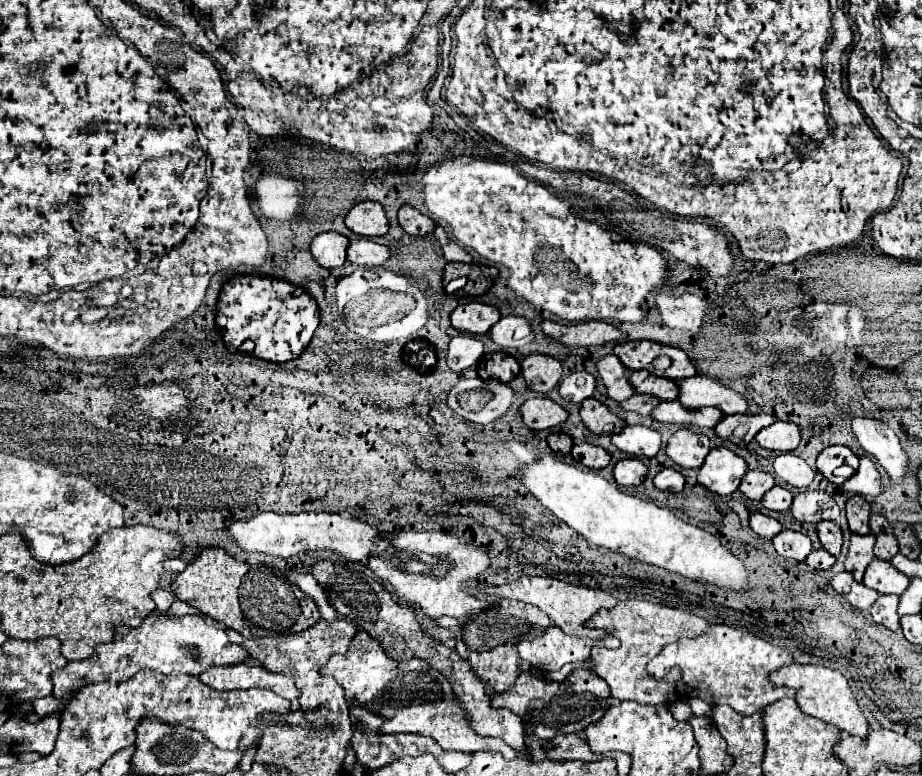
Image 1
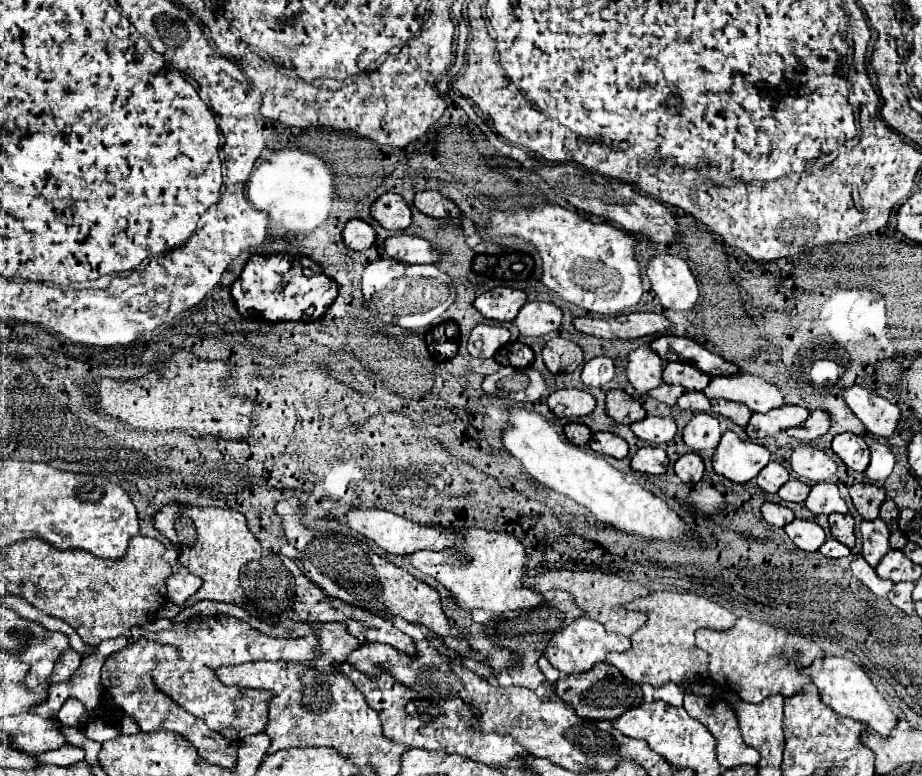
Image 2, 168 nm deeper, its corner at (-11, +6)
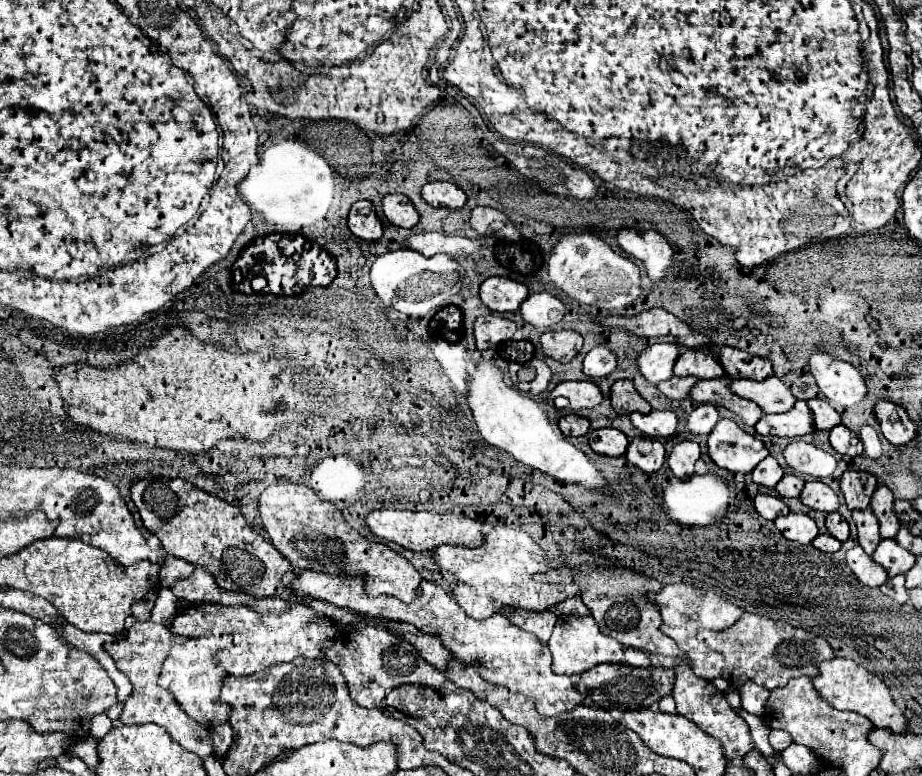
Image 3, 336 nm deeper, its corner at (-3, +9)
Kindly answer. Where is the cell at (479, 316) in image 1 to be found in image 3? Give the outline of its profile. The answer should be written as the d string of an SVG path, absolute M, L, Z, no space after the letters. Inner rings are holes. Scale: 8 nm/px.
M493 276L481 284L481 300L493 312L515 312L527 296L529 290L525 288L525 284L511 278Z

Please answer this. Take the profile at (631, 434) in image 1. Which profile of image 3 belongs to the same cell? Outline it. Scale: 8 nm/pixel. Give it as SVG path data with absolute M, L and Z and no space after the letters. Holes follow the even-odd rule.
M651 410L649 414L633 412L631 422L647 438L667 438L675 434L677 416L671 410Z

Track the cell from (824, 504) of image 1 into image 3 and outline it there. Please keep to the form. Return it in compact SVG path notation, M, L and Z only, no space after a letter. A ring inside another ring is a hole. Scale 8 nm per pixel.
M809 480L809 482L805 482L805 488L803 488L799 500L801 500L805 506L809 506L809 508L821 510L821 512L827 512L827 514L829 514L829 512L835 512L835 510L839 508L839 498L837 498L837 494L835 494L827 484L823 484L823 482L819 482L819 480Z

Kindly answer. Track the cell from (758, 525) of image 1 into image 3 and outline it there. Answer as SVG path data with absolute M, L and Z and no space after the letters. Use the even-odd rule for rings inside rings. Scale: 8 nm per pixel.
M757 494L753 498L755 510L765 518L765 520L775 520L779 516L789 514L789 506L783 502L781 496L771 496L771 494Z

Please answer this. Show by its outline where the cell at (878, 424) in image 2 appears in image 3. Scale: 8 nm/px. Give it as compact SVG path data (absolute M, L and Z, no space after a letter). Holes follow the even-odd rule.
M821 348L809 354L807 368L813 374L821 394L833 406L853 408L867 392L861 374L849 362L843 362Z

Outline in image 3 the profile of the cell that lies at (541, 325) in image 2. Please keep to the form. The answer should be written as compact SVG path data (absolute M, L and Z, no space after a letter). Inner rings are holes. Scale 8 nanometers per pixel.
M549 292L531 294L521 304L521 314L523 314L523 320L529 322L531 326L549 328L549 326L563 320L565 304L559 298L555 298L553 294L549 294Z

